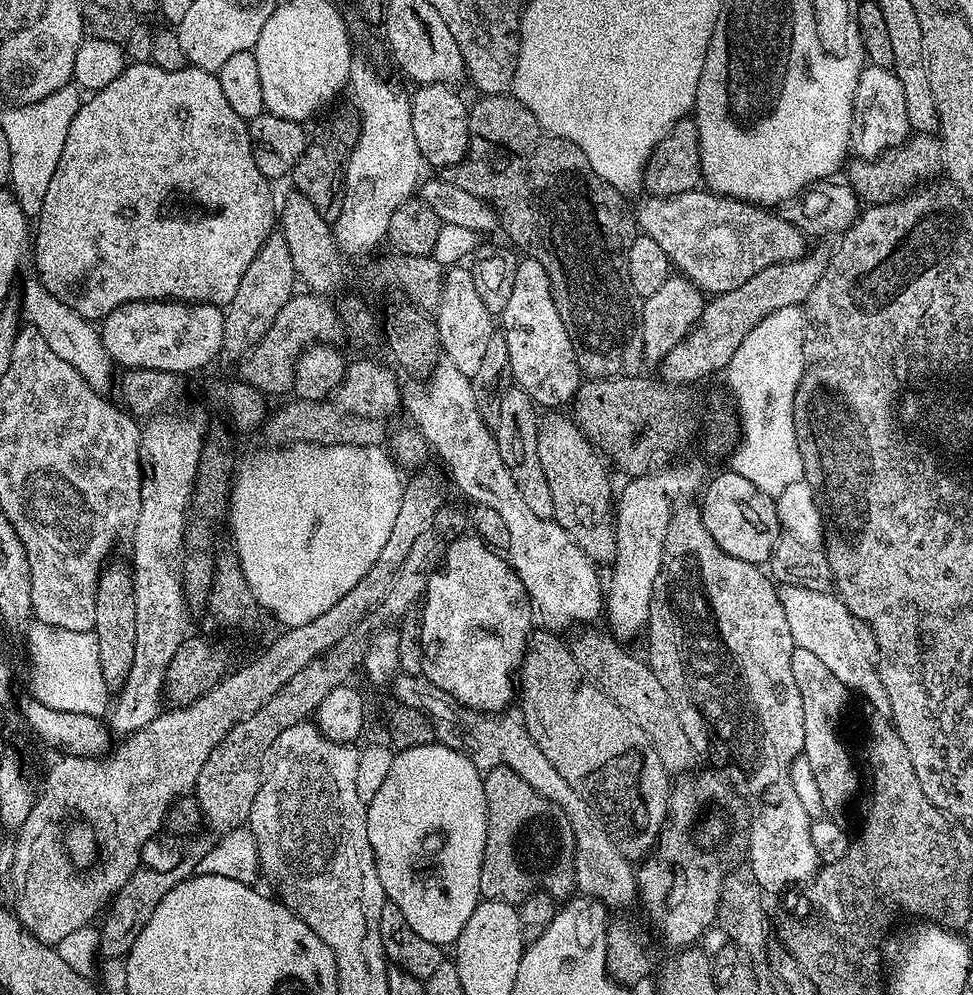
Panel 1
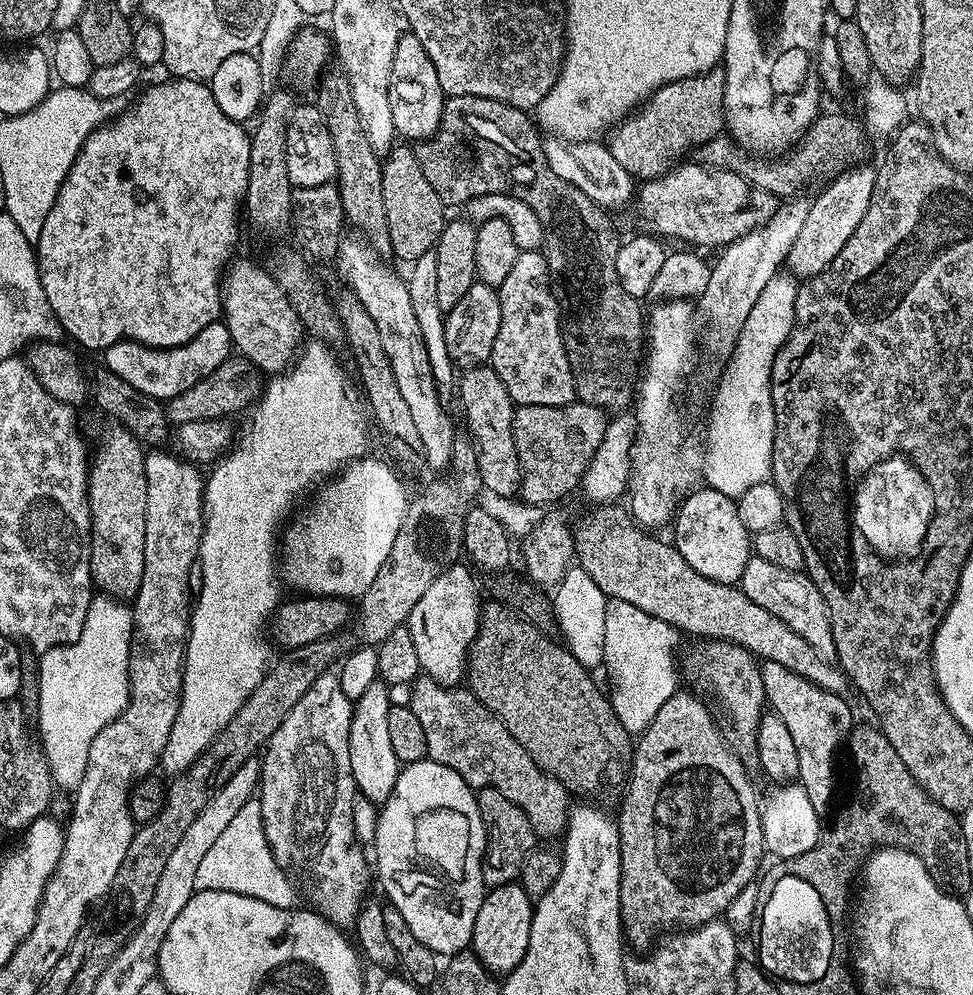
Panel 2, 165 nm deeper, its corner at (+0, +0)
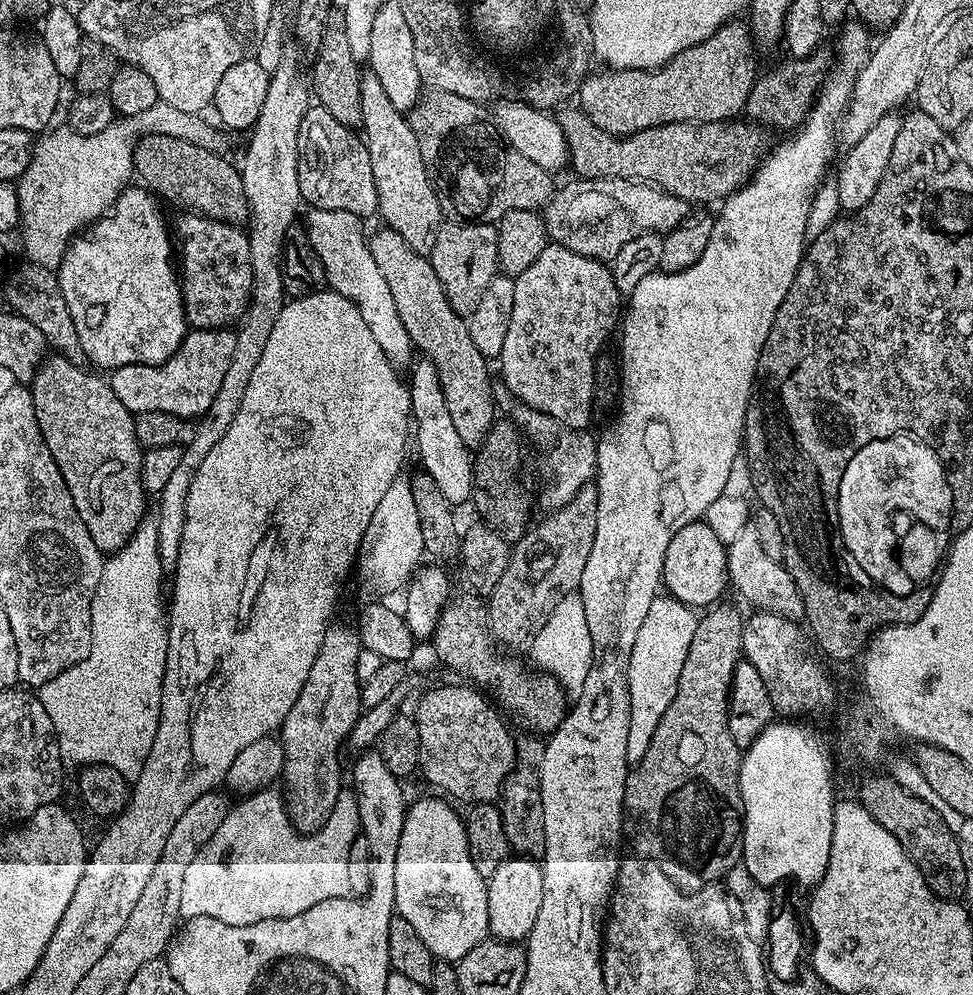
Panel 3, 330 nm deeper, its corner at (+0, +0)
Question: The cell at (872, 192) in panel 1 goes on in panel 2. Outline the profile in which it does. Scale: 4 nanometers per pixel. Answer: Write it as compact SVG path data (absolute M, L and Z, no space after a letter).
M828 112L817 116L813 124L804 131L804 135L796 141L795 145L787 152L777 155L775 158L761 158L756 154L749 154L732 139L728 134L717 134L713 140L707 140L698 149L699 163L710 168L724 168L728 172L736 172L743 176L753 188L760 188L763 192L777 198L792 198L803 193L803 188L815 178L819 172L825 172L825 177L832 178L837 174L853 167L861 159L864 152L864 138L866 132L859 123L856 124L848 116L843 116L840 112Z

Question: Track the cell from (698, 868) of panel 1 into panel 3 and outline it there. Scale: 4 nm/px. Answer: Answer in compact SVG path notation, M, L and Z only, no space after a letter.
M717 602L707 609L699 617L697 630L690 641L690 648L687 651L686 662L683 663L682 672L678 677L677 693L674 694L674 700L670 702L669 708L662 715L661 721L658 722L657 729L654 730L653 737L650 738L649 748L646 750L640 760L635 761L634 767L629 771L624 787L624 828L626 836L632 839L631 851L635 855L650 860L657 864L684 892L697 892L709 882L720 882L728 875L728 871L737 867L741 863L744 854L744 803L740 793L740 761L742 759L742 750L730 738L728 729L728 691L732 689L732 679L734 670L742 658L744 647L742 646L742 634L744 633L744 620L740 612L732 604Z

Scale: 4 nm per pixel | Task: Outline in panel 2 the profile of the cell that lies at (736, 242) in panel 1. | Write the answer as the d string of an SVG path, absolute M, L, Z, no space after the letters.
M550 136L543 141L549 167L558 178L577 186L591 201L606 210L620 208L633 201L636 182L624 166L615 161L613 154L601 141L568 140L564 137Z

